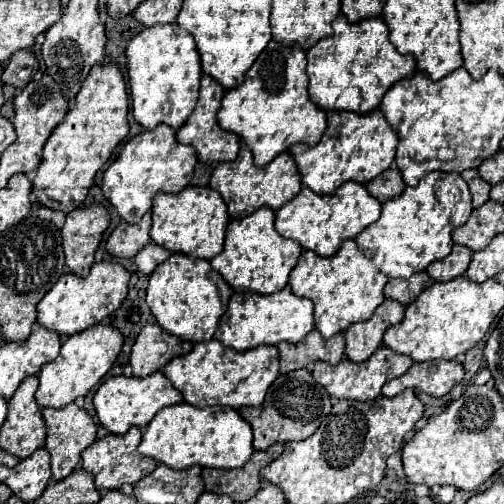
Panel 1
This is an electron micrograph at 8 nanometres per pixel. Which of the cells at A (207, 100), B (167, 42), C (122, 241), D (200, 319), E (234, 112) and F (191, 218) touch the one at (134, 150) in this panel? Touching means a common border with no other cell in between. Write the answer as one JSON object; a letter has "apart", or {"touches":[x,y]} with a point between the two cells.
{"A":{"touches":[188,144]},"B":{"touches":[160,123]},"C":{"touches":[137,220]},"D":"apart","E":"apart","F":{"touches":[166,192]}}

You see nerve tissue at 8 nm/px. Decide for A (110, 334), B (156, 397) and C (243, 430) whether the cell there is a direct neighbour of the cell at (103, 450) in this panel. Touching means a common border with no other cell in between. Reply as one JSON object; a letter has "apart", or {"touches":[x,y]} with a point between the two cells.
{"A":"apart","B":{"touches":[127,430]},"C":{"touches":[142,453]}}

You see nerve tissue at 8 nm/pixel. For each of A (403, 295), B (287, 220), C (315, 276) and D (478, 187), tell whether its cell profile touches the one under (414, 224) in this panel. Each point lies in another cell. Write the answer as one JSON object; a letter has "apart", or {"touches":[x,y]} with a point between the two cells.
{"A":{"touches":[407,277]},"B":{"touches":[370,223]},"C":{"touches":[370,259]},"D":{"touches":[468,189]}}

